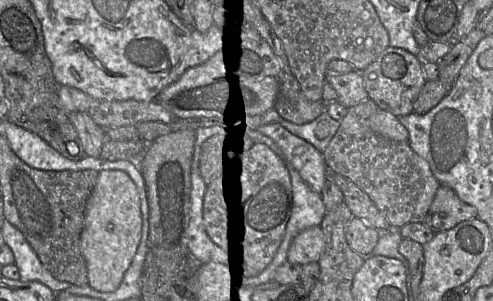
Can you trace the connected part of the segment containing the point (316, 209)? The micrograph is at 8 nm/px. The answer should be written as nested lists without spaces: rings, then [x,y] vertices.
[[[246,131],[246,133],[255,141],[255,143],[265,144],[269,147],[278,157],[282,159],[286,167],[288,168],[291,184],[292,184],[292,192],[293,192],[293,209],[291,212],[291,216],[286,226],[285,234],[283,240],[274,256],[270,264],[259,274],[253,277],[254,285],[263,285],[265,283],[271,282],[275,280],[275,274],[277,269],[287,260],[288,251],[292,244],[294,238],[304,229],[309,228],[311,226],[320,226],[325,214],[326,208],[324,202],[321,198],[320,193],[313,191],[302,179],[299,172],[293,167],[291,162],[286,158],[283,151],[280,147],[269,137],[259,133],[258,131]]]

